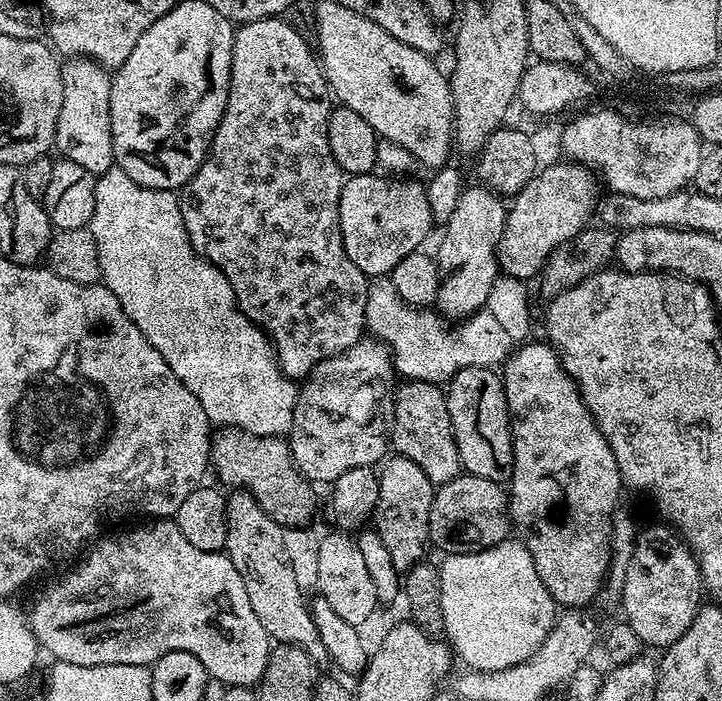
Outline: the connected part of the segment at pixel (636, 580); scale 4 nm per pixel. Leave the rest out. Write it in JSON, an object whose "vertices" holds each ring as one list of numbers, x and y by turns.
{"vertices":[[656,524,636,537,630,567,626,569,626,582,622,597,623,619,638,634,641,645,666,650,694,622,702,607,702,581,700,563,691,548,671,527]]}

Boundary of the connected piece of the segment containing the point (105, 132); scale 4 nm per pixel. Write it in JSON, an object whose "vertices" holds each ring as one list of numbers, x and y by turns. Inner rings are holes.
{"vertices":[[68,58,63,61,60,73,62,74,62,110,58,110,58,126,56,127,56,139,54,141,55,151,60,151,59,155,70,162,78,162,78,166,83,166,85,170,90,170,94,174,104,172,114,164,114,138,110,134,110,90,112,89,112,76,109,69,97,64,94,60,87,58]]}

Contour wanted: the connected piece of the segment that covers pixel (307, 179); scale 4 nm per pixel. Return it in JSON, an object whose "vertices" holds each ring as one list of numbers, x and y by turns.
{"vertices":[[269,18,266,20,255,20,249,24,239,25,235,29,232,37,232,65,230,66,230,90,228,91,228,97,226,98,226,110,222,114,222,118,218,122,216,132,212,136,212,144,208,148,208,157,202,162,202,166,194,174,194,178,190,178,190,182,185,184,182,191,179,193,180,197,180,209,182,210,182,222,186,222,186,234,190,238,190,242,194,246,194,250,198,255,204,257,205,260,214,265,218,270,222,270,222,274,226,278,226,282,230,282,230,286,234,290,234,298,236,299,236,305,239,306,240,311,244,313,247,320,252,321,256,327,261,328,265,336,272,342,272,347,276,350,276,359,280,362,280,368,283,369,285,375,290,378,304,378,312,371,312,368,316,364,322,362,324,359,330,359,332,356,343,356,351,351,356,344,361,343,362,337,365,335,365,318,366,318,366,302,367,292,369,287,369,281,364,275,362,270,358,270,358,266,354,266,354,262,350,262,350,258,346,254,346,246,342,242,342,230,340,229,340,223,338,222,338,202,340,201,340,195,342,194,342,186,346,179,346,173,344,173,338,166,338,162,334,162,334,154,330,154,330,142,328,141,328,119,332,113,334,107,333,97,330,95,330,89,328,87,328,80,324,76,322,71,322,65,318,59,317,53,314,51,313,45,304,41,304,36,296,28,291,28,287,24,287,19,284,18]]}

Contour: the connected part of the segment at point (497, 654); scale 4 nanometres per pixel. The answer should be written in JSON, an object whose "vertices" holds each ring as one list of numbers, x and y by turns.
{"vertices":[[509,538,503,540,498,546,490,546,481,552,471,552,470,554,458,554,457,556,445,555,444,561,438,564,441,578,441,612,444,619,443,635,450,645,453,653,473,672,497,672,506,670,512,666,518,666,523,660,529,660,542,642,548,636,548,632,555,624,558,615,558,605,552,599,552,595,542,586,542,580,538,578,538,572,534,570,534,560,530,558,530,550,526,550,524,541,519,538]]}

